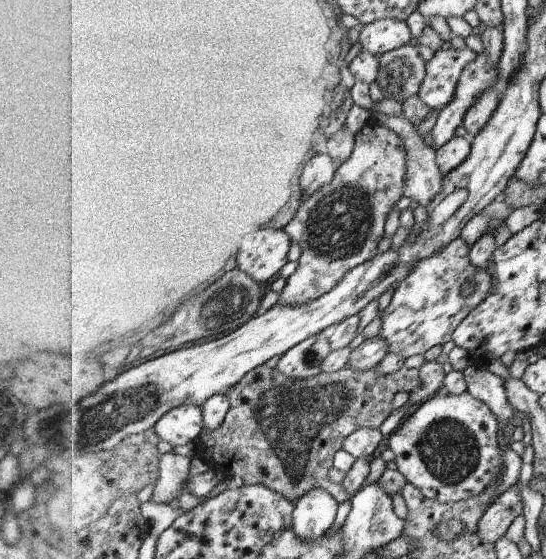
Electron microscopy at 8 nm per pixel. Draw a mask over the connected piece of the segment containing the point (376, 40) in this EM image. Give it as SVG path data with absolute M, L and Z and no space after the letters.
M391 18L363 24L359 31L362 49L375 56L385 55L389 51L406 46L412 37L406 21Z

